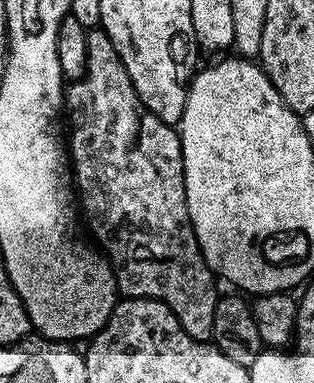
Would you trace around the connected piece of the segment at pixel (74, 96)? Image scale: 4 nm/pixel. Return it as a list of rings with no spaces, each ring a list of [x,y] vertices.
[[[91,28],[87,31],[88,38],[88,58],[86,59],[86,72],[82,77],[73,81],[64,92],[64,112],[70,116],[70,128],[68,124],[68,160],[72,165],[72,180],[76,185],[76,196],[82,199],[80,212],[86,215],[86,220],[90,223],[90,228],[94,231],[94,236],[100,243],[106,244],[104,247],[105,255],[108,257],[113,270],[116,288],[123,297],[133,298],[143,296],[149,300],[159,300],[164,302],[176,314],[180,326],[194,340],[209,341],[212,337],[212,318],[216,314],[216,302],[218,301],[219,289],[214,289],[215,273],[210,271],[206,264],[206,259],[202,257],[202,251],[198,245],[198,239],[194,233],[194,227],[188,214],[188,202],[186,201],[186,187],[184,186],[184,158],[182,157],[182,138],[177,127],[160,122],[156,114],[152,114],[140,102],[136,90],[132,86],[132,78],[128,78],[128,70],[124,70],[124,62],[112,46],[112,38],[101,28]]]

